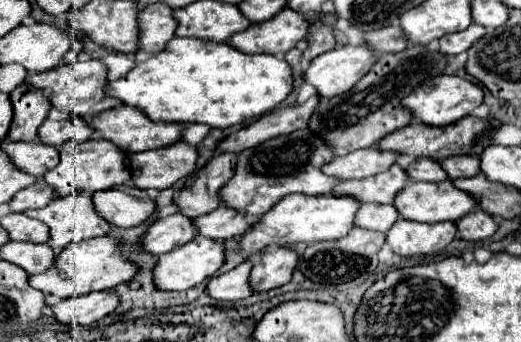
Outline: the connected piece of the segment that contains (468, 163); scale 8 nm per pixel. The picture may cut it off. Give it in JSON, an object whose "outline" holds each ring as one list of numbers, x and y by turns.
{"outline":[[447,157,443,161,439,161,439,165,445,169,447,177,453,181,453,179,459,179,459,177,473,177,477,175,481,169,479,169,479,157]]}

